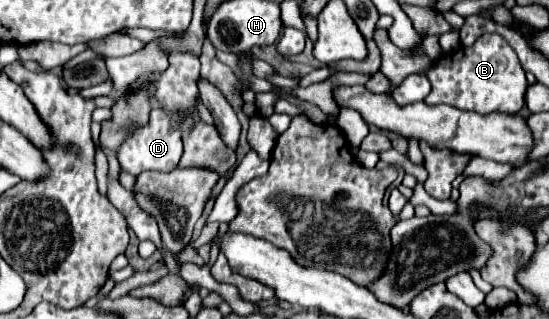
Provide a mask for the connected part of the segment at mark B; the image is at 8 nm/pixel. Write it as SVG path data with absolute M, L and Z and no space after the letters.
M484 34L476 40L474 46L458 48L452 54L442 54L438 58L438 64L428 72L428 80L432 82L432 92L426 96L426 104L450 104L460 110L472 110L472 112L520 112L524 106L524 94L528 88L526 74L522 66L518 64L518 58L514 50L508 46L508 42L498 34Z

